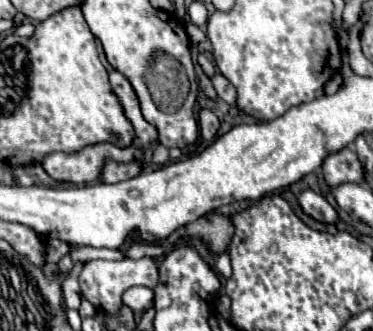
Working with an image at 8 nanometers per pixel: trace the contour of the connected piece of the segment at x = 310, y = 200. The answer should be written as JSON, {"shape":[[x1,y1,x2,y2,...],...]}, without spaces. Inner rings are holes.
{"shape":[[312,189,302,191,300,207,304,209,306,215,310,215,312,219,316,219,320,223,338,223,340,221,336,209,320,193,314,193]]}

